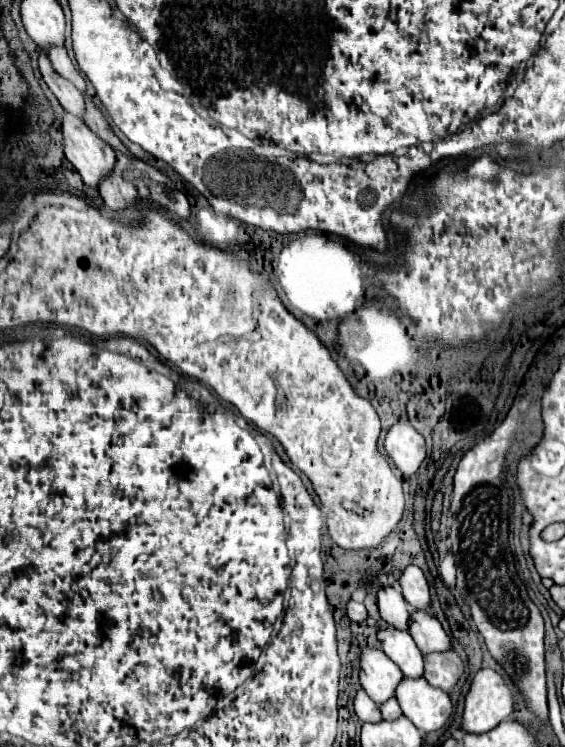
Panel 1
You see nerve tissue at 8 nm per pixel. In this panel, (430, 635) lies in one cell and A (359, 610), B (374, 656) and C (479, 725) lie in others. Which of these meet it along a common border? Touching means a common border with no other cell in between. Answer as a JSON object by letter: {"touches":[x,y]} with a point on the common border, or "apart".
{"A":"apart","B":"apart","C":"apart"}

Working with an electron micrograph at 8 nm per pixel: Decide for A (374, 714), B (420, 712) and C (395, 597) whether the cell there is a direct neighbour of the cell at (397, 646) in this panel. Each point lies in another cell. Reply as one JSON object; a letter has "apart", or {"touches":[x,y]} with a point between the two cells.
{"A":"apart","B":{"touches":[413,678]},"C":{"touches":[397,629]}}

